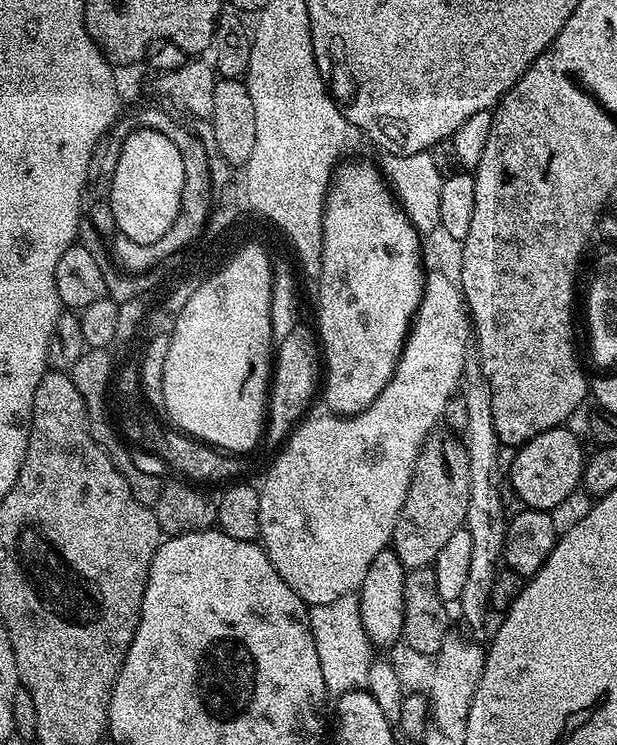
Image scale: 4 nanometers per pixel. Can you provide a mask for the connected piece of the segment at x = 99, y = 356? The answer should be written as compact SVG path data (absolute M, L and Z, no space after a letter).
M88 348L82 354L82 358L78 358L78 362L74 362L70 375L74 386L78 386L78 394L82 394L84 399L84 405L88 411L88 429L94 438L94 442L112 457L114 466L124 475L130 486L130 494L134 494L134 498L138 498L138 502L154 506L158 502L158 494L162 494L165 481L163 479L159 480L154 473L139 468L132 461L131 454L120 445L119 438L112 433L111 426L104 421L104 399L108 396L108 383L112 384L114 380L111 355L113 356L113 353L106 348Z

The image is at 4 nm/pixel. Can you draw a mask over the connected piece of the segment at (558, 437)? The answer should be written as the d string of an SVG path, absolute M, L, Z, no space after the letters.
M568 426L546 430L533 440L519 445L515 452L510 477L521 505L541 510L556 510L575 488L581 487L586 451L584 452L579 438L568 429Z

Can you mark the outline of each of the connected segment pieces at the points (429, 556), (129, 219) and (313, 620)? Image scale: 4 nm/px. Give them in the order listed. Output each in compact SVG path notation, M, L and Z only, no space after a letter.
M444 432L433 434L424 441L412 471L410 490L406 490L406 502L402 502L402 510L398 514L398 522L394 526L394 534L390 545L391 551L403 562L405 569L431 566L438 558L438 550L454 534L454 530L464 527L466 506L470 506L470 458L464 449L464 441L459 435L451 436Z
M136 128L120 144L116 165L112 168L112 185L108 188L108 208L116 223L116 232L136 244L158 242L180 213L184 175L182 154L166 134L149 128Z
M351 592L342 598L334 598L334 602L311 605L308 625L314 634L318 662L322 662L322 682L326 682L329 694L339 698L347 692L361 691L368 683L374 645L366 634L366 626L362 626L359 595Z

